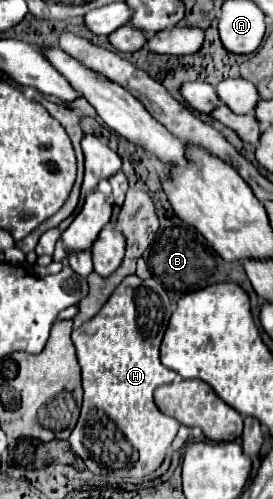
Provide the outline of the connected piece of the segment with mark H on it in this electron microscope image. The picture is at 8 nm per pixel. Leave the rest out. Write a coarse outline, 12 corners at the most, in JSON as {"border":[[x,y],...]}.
{"border":[[129,275],[73,331],[83,417],[103,411],[159,469],[179,423],[153,403],[171,303]]}

